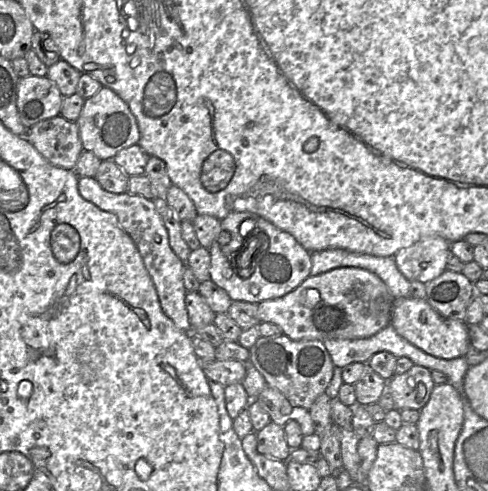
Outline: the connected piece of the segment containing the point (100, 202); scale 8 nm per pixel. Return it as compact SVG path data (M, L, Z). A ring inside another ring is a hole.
M79 177L78 190L85 200L93 203L101 210L116 215L120 226L131 237L142 257L144 266L156 288L163 312L173 321L178 329L191 333L185 305L187 290L183 282L185 262L172 250L169 244L167 229L156 210L154 201L141 195L132 195L128 191L124 193L106 191L94 177Z

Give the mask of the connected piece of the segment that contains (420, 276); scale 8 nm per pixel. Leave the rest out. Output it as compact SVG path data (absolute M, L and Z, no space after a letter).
M438 235L424 237L393 256L399 271L410 281L428 283L447 268L451 243Z

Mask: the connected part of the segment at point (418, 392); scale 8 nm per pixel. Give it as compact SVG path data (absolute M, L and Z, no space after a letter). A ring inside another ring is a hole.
M415 364L407 372L394 375L387 382L397 410L420 411L429 401L435 385L431 370Z

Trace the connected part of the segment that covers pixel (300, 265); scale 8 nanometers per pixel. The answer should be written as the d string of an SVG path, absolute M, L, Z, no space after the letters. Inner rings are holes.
M231 211L220 220L222 229L230 233L229 242L217 244L214 240L210 253L210 279L224 289L232 301L259 303L280 298L298 287L311 271L311 252L305 249L290 233L278 228L269 220L247 211ZM253 239L259 241L254 248L247 269L232 260L233 254Z

